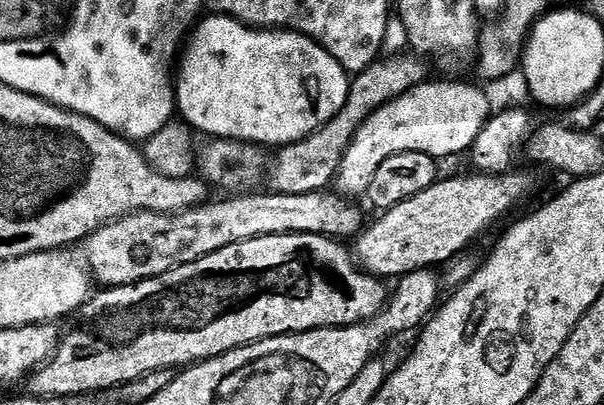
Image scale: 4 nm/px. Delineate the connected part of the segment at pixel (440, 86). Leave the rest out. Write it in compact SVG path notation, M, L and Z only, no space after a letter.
M453 80L420 84L397 100L384 104L378 112L372 112L367 122L363 122L337 172L336 191L346 198L364 197L371 178L375 178L375 170L379 170L391 154L418 152L442 158L468 153L490 115L488 94L473 84L456 84Z

